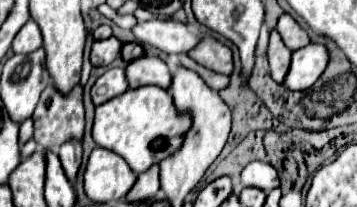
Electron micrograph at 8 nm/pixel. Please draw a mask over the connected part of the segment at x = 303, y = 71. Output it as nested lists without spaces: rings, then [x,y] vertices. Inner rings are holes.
[[[308,44],[292,52],[292,64],[284,78],[288,90],[306,90],[310,88],[328,64],[328,52],[322,44]]]

